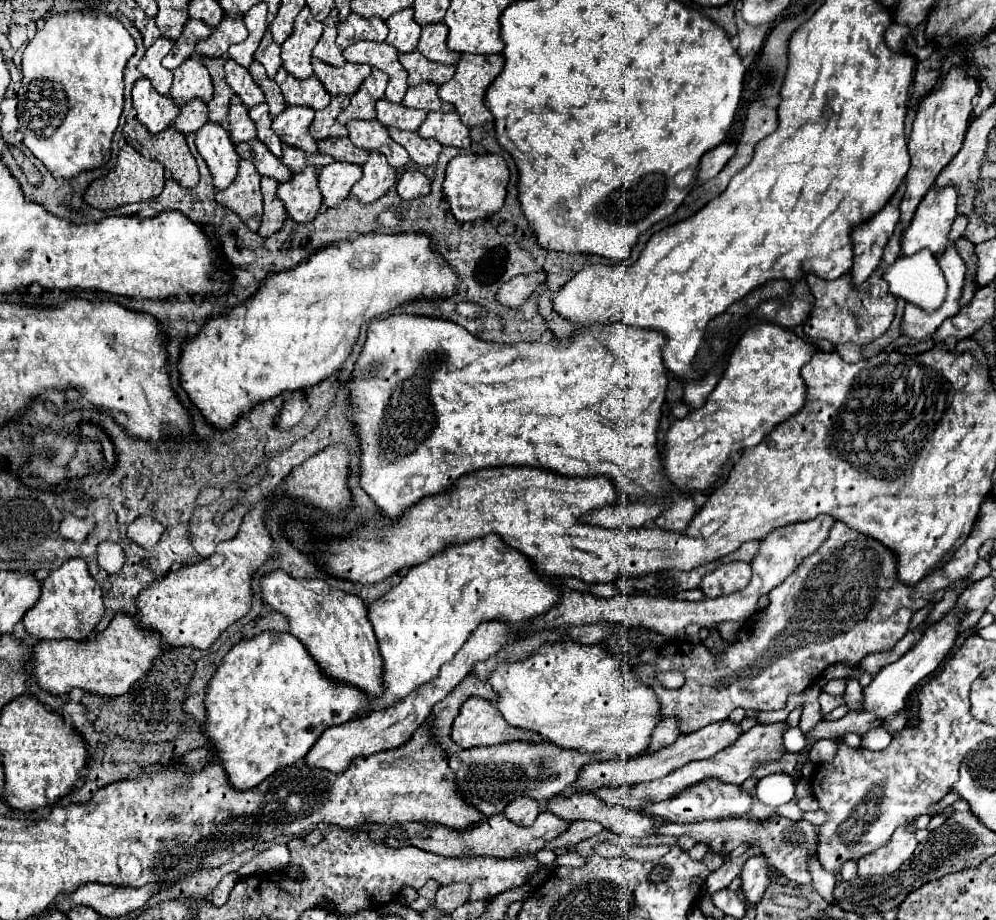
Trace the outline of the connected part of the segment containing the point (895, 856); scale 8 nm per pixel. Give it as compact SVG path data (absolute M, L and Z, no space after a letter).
M900 827L894 831L890 843L858 861L858 877L870 879L874 875L892 875L914 853L918 841L912 831Z

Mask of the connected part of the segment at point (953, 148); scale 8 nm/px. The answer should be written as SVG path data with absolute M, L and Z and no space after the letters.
M962 61L960 65L952 67L944 79L942 85L934 91L930 91L922 103L918 103L918 111L916 111L916 119L914 119L914 127L908 139L908 151L912 157L912 165L908 169L906 175L906 191L900 203L900 227L896 227L896 233L890 239L890 245L886 245L884 251L884 259L880 265L892 265L898 255L900 255L900 235L906 229L906 225L912 221L912 215L920 203L920 199L926 195L926 191L934 185L938 173L944 169L944 165L950 163L950 159L954 157L954 153L960 151L966 129L968 129L968 121L972 115L972 99L978 95L980 87L978 87L978 79L974 75L968 73L968 65L966 61Z

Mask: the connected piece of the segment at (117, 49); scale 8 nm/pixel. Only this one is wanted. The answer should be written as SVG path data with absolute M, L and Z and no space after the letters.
M74 11L74 13L50 13L46 17L46 23L42 29L38 29L38 33L34 35L34 39L28 43L24 55L22 55L22 87L18 91L18 121L20 121L20 131L24 133L24 145L32 151L34 157L38 157L46 169L56 177L56 179L66 179L66 177L76 177L80 171L86 169L96 169L100 165L104 165L110 159L110 141L112 135L118 127L118 119L122 115L122 105L124 105L124 67L128 63L128 59L136 53L136 43L132 39L132 35L126 31L126 27L116 19L110 17L106 13L100 15L92 15L92 13L82 13L82 11Z

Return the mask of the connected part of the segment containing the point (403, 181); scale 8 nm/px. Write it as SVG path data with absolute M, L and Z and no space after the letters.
M410 167L402 173L396 189L402 199L414 199L420 195L428 195L430 193L430 179L422 171Z

